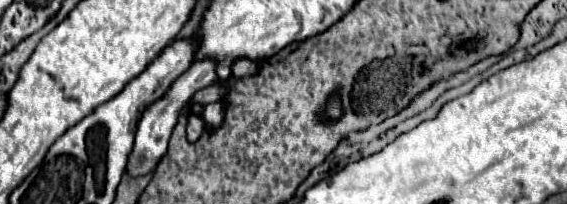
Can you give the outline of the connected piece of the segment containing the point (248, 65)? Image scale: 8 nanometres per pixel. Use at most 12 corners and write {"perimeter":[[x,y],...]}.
{"perimeter":[[237,59],[233,65],[235,77],[249,77],[259,71],[251,59]]}

